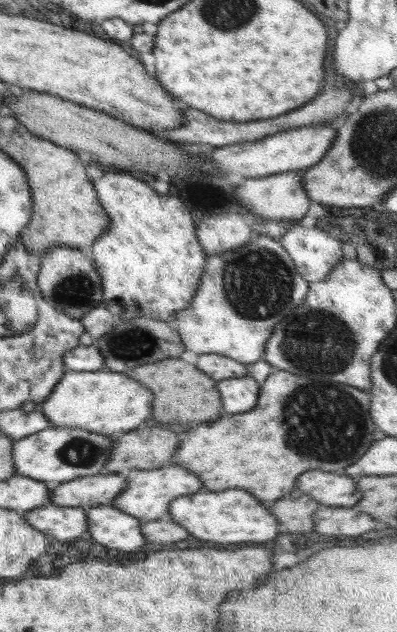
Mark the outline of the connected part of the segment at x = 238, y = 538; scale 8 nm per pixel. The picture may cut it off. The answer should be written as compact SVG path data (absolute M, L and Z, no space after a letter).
M227 489L222 491L199 490L195 494L175 498L169 504L169 516L175 523L189 531L197 539L217 544L239 542L267 542L282 530L277 517L267 509L268 504L259 501L251 491Z

